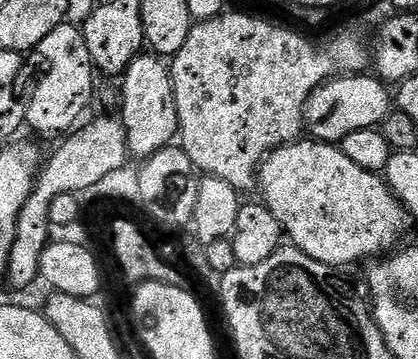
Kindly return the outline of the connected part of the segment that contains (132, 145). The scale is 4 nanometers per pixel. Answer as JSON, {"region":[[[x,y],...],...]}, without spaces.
{"region":[[[141,55],[134,59],[134,63],[130,63],[120,83],[118,117],[124,122],[129,154],[133,158],[147,159],[169,148],[177,140],[180,131],[171,68],[155,55]]]}

